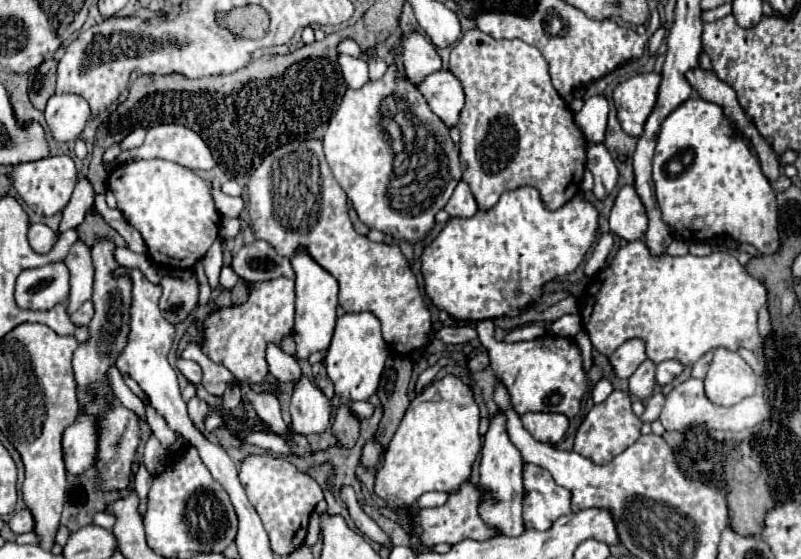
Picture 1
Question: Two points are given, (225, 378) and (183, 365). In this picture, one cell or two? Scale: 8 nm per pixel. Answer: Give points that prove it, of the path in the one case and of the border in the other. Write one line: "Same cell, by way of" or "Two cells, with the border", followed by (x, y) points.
Two cells, with the border (181, 357), (185, 360), (193, 360), (194, 362), (197, 362), (200, 365), (200, 368), (202, 368), (203, 372), (203, 378), (201, 382)

